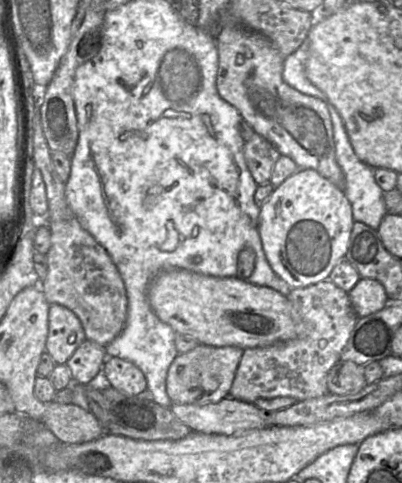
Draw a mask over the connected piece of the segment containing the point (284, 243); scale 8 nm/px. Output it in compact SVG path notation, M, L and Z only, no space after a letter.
M299 168L275 187L260 208L258 231L273 271L292 289L327 280L348 250L354 219L343 190L316 170Z

